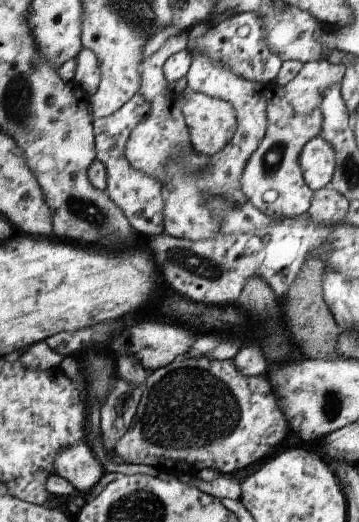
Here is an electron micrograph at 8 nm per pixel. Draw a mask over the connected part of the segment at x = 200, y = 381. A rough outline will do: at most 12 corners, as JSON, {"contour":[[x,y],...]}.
{"contour":[[178,356],[113,448],[232,477],[290,429],[265,376]]}

